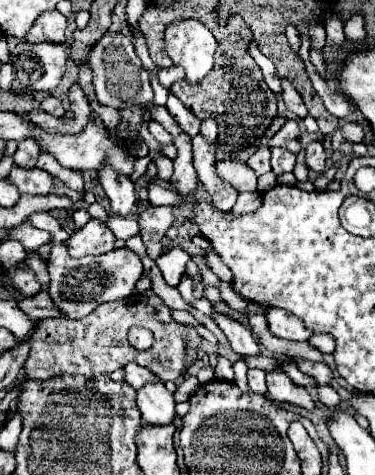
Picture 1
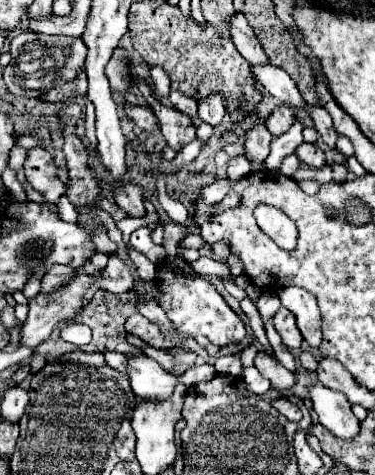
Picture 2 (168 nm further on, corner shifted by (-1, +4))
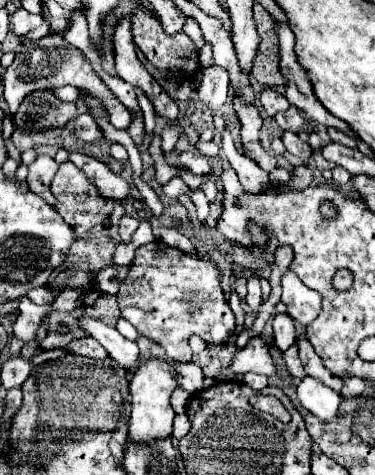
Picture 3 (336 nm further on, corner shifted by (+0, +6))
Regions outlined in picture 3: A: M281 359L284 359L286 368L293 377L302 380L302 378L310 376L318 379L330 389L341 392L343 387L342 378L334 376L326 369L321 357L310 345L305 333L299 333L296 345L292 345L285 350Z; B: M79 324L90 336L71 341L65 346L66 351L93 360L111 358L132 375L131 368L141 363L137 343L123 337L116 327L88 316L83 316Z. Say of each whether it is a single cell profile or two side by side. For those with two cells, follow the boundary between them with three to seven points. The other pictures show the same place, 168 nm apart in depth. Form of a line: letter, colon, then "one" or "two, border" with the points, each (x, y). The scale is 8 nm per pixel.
A: two, border (296, 344), (298, 357), (307, 375)
B: two, border (90, 336), (104, 348), (109, 357)

